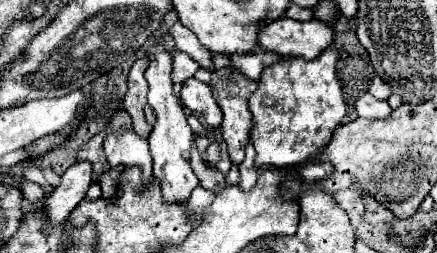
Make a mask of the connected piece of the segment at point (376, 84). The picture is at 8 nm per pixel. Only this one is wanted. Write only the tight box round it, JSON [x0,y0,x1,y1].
[368,76,392,100]

